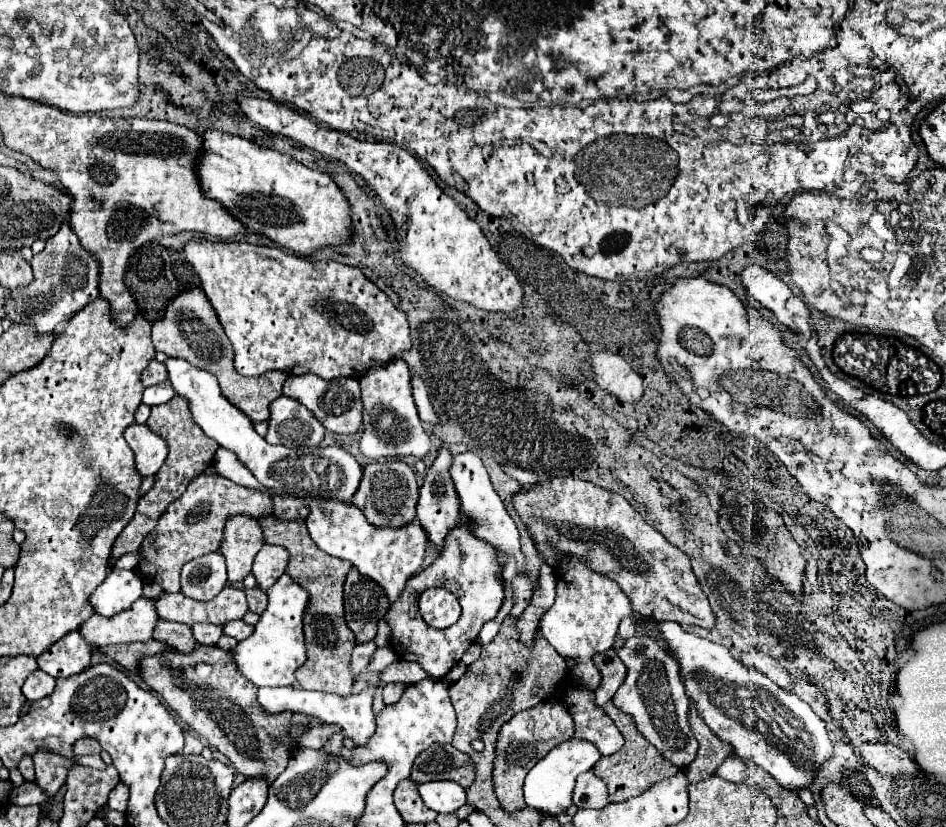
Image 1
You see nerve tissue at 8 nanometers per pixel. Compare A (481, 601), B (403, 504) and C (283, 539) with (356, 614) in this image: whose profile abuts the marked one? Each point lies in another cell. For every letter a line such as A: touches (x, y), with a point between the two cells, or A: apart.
A: touches (386, 611)
B: apart
C: touches (343, 608)

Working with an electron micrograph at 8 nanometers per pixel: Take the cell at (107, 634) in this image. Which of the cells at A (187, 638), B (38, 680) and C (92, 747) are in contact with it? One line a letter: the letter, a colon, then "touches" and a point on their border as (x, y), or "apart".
A: touches (154, 628)
B: apart
C: apart

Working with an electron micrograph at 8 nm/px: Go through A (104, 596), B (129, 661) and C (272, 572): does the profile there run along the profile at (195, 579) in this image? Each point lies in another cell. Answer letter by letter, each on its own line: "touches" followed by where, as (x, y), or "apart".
A: apart
B: apart
C: apart

